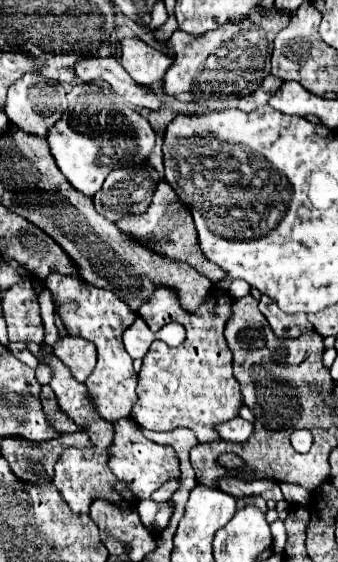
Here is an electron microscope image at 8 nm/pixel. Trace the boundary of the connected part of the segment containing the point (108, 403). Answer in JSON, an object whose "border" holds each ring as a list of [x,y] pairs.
{"border":[[[50,271],[44,283],[58,297],[60,317],[64,321],[66,331],[78,331],[80,337],[92,341],[98,349],[98,363],[88,377],[88,389],[94,393],[98,413],[112,423],[118,419],[130,417],[130,411],[136,403],[136,379],[138,377],[132,369],[132,357],[124,349],[122,333],[126,331],[126,327],[134,323],[138,315],[132,313],[130,307],[122,299],[118,299],[116,293],[92,287],[80,277],[68,277],[68,275]]]}

